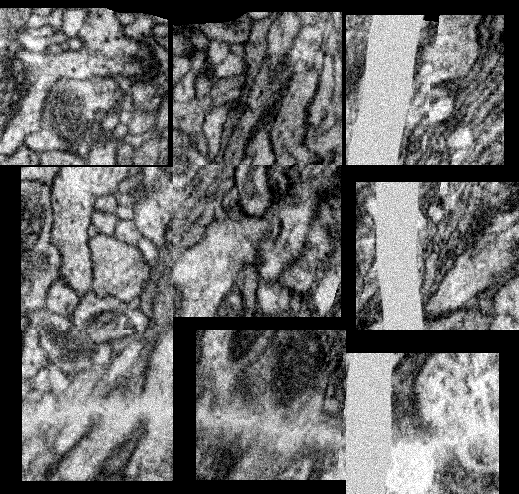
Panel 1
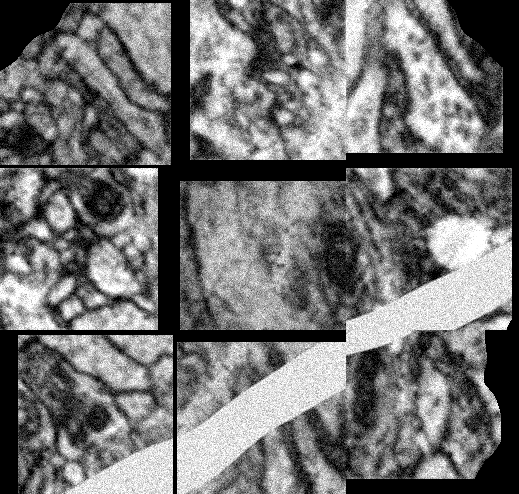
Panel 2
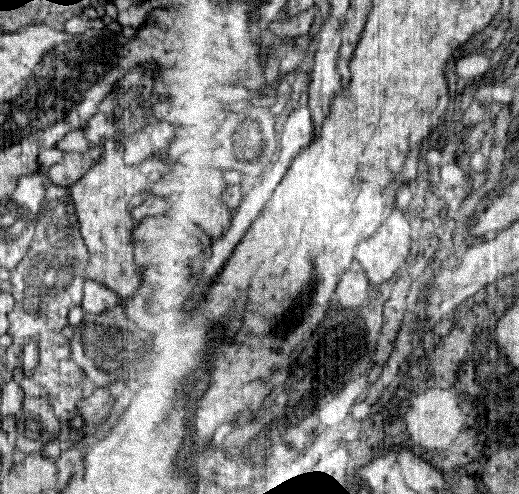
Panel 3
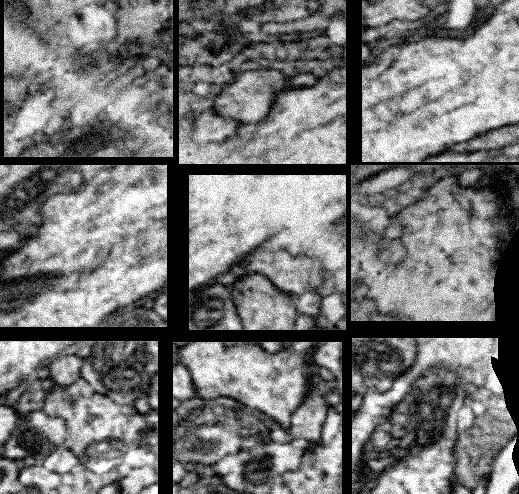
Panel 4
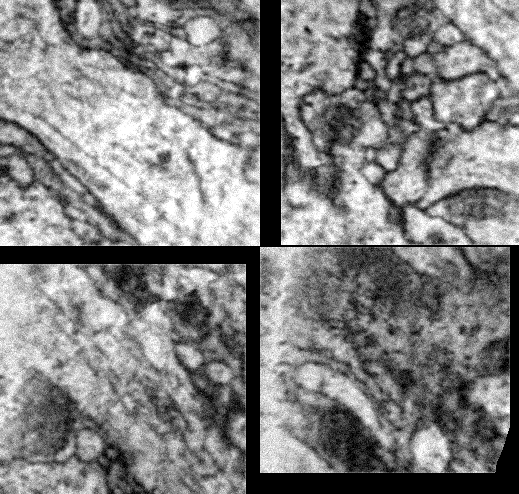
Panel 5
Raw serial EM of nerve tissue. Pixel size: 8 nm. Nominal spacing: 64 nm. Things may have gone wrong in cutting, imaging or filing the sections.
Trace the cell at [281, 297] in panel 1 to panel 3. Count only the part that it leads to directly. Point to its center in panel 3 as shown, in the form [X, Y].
[354, 289]

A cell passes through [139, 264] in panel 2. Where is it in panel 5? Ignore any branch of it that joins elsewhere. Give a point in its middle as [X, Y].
[449, 34]

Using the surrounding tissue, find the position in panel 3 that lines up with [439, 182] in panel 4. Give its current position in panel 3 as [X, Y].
[304, 64]

